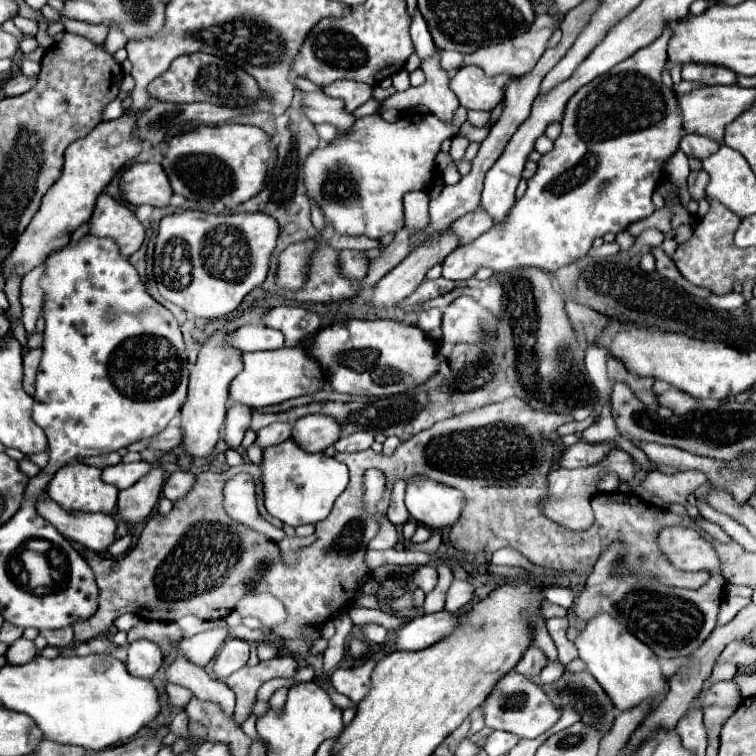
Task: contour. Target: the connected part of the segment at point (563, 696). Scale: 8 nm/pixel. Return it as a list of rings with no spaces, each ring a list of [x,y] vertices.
[[[565,672],[555,684],[543,688],[557,708],[573,706],[581,712],[581,722],[601,734],[611,730],[617,710],[605,690],[589,672]]]

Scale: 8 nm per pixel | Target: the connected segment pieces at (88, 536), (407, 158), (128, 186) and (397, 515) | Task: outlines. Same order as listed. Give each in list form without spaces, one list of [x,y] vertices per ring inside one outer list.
[[[43,496],[39,498],[37,502],[37,512],[47,520],[51,522],[65,538],[69,538],[71,542],[79,542],[83,544],[85,548],[93,550],[93,552],[99,552],[99,554],[105,554],[107,548],[117,540],[117,522],[111,514],[83,514],[83,512],[65,512],[59,504],[55,504],[53,500],[45,500]]]
[[[459,106],[455,110],[455,120],[451,124],[443,124],[437,116],[431,114],[405,114],[397,122],[389,124],[381,116],[365,116],[359,118],[353,126],[353,132],[347,136],[335,138],[335,142],[317,148],[305,162],[305,186],[307,194],[313,202],[317,202],[331,222],[335,232],[349,236],[367,236],[373,240],[381,240],[389,232],[397,232],[403,228],[403,194],[409,190],[425,190],[435,176],[435,156],[445,138],[453,138],[459,134],[459,128],[467,120],[467,110]]]
[[[133,164],[121,176],[121,190],[129,204],[149,204],[149,206],[169,206],[173,190],[169,186],[167,174],[161,164]]]
[[[399,480],[395,482],[393,486],[393,494],[391,494],[391,504],[389,504],[389,512],[387,512],[387,518],[391,524],[399,526],[399,524],[405,524],[409,520],[409,512],[403,504],[403,496],[405,496],[405,482]]]

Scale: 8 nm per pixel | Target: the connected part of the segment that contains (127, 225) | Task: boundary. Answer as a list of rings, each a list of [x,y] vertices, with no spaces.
[[[101,192],[97,198],[97,206],[91,216],[89,234],[113,238],[119,244],[121,254],[125,258],[129,258],[133,252],[137,252],[145,240],[145,228],[135,218],[131,208],[117,202],[107,192]]]

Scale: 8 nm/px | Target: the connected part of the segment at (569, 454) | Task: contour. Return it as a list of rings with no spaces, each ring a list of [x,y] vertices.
[[[579,440],[577,444],[565,448],[561,458],[557,460],[559,468],[581,468],[581,466],[591,466],[603,460],[607,452],[611,452],[615,444],[589,444],[585,440]]]

